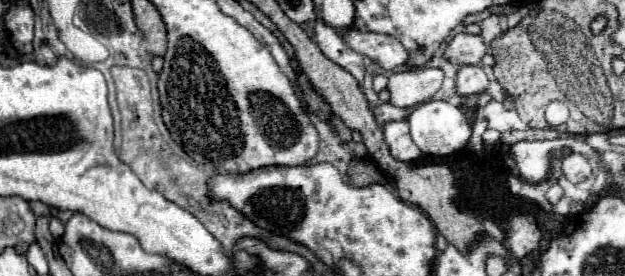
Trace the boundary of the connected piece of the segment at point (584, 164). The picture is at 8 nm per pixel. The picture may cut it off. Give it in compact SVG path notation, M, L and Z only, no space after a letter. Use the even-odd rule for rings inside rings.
M568 154L564 158L564 162L562 162L562 172L574 184L584 182L584 180L588 180L592 176L590 162L588 162L588 158L584 154Z

